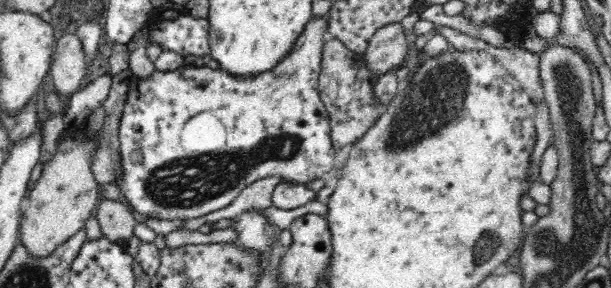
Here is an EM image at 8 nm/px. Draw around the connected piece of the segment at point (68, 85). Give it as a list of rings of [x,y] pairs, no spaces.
[[[68,33],[55,41],[49,73],[58,93],[69,98],[78,91],[86,69],[86,52],[78,34]]]

